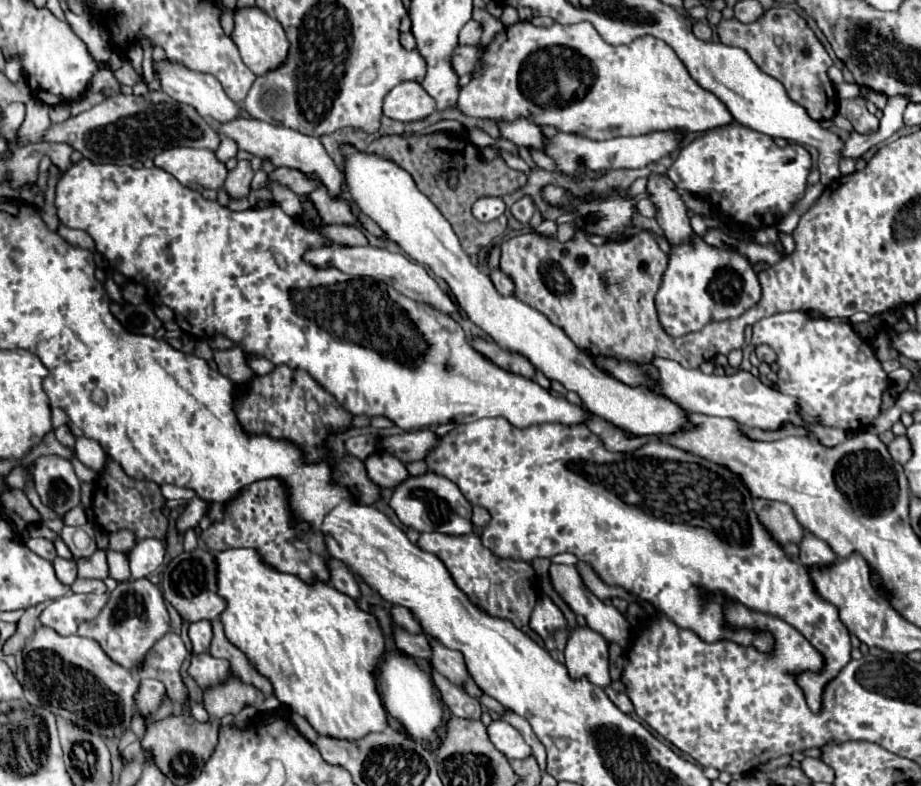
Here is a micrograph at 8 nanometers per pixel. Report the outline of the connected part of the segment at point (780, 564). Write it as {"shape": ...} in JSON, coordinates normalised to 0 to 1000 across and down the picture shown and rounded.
{"shape":[[[523,532],[510,539],[499,539],[495,542],[489,552],[484,552],[482,557],[478,557],[478,565],[471,575],[465,578],[463,590],[469,601],[484,606],[489,613],[493,613],[502,628],[508,634],[510,641],[517,644],[526,644],[532,651],[532,667],[523,674],[521,684],[526,690],[528,697],[536,700],[536,705],[541,705],[543,710],[558,710],[558,712],[569,712],[569,715],[578,715],[580,710],[599,710],[608,702],[621,702],[628,707],[628,712],[638,715],[645,728],[651,733],[651,738],[656,738],[658,743],[669,743],[675,746],[680,753],[684,753],[686,758],[691,758],[697,766],[708,768],[717,781],[721,781],[723,786],[727,786],[734,796],[738,799],[747,799],[751,804],[756,804],[764,817],[782,817],[782,814],[793,814],[799,817],[803,822],[817,822],[827,832],[838,832],[840,827],[840,809],[832,802],[817,802],[817,799],[801,799],[797,802],[786,784],[786,774],[790,766],[803,766],[814,776],[827,779],[827,781],[838,781],[856,794],[860,794],[895,837],[895,847],[890,855],[869,855],[864,858],[864,870],[871,875],[875,893],[879,898],[882,906],[890,906],[893,903],[893,883],[899,868],[903,868],[910,855],[923,842],[923,807],[921,799],[914,794],[914,789],[910,786],[910,774],[903,771],[901,766],[897,766],[888,753],[886,746],[879,735],[879,728],[873,718],[862,715],[851,700],[849,695],[838,684],[838,679],[827,669],[827,664],[823,662],[821,651],[817,649],[817,631],[814,623],[810,621],[810,616],[806,613],[806,608],[801,603],[797,603],[795,598],[790,598],[788,593],[775,590],[767,583],[754,580],[751,575],[745,575],[736,567],[730,567],[725,562],[719,562],[717,557],[706,557],[706,562],[693,573],[688,573],[686,578],[671,578],[671,575],[660,575],[654,565],[654,560],[643,552],[634,539],[582,539],[582,542],[573,542],[573,545],[560,545],[556,542],[549,532]]]}

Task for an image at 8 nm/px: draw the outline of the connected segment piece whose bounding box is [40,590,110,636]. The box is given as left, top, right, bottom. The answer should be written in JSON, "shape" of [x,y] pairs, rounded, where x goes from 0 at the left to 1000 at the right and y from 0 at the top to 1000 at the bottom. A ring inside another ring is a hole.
{"shape":[[[119,751],[115,756],[72,756],[56,763],[43,781],[46,796],[61,802],[67,809],[83,807],[85,796],[93,789],[102,789],[115,771]]]}

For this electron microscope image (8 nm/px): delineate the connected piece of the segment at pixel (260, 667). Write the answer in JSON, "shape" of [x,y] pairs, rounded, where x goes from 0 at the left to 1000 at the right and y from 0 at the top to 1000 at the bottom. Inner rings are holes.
{"shape":[[[271,697],[235,702],[237,756],[248,766],[239,789],[245,812],[263,827],[274,847],[295,870],[306,898],[326,908],[347,936],[387,944],[404,931],[421,926],[421,908],[408,875],[408,852],[417,837],[417,809],[410,789],[387,771],[387,766],[358,743],[332,743],[324,733],[291,723],[282,705]]]}

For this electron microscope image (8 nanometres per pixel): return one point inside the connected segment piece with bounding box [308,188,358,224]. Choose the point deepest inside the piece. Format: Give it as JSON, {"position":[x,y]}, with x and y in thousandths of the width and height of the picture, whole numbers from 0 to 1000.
{"position":[359,267]}

